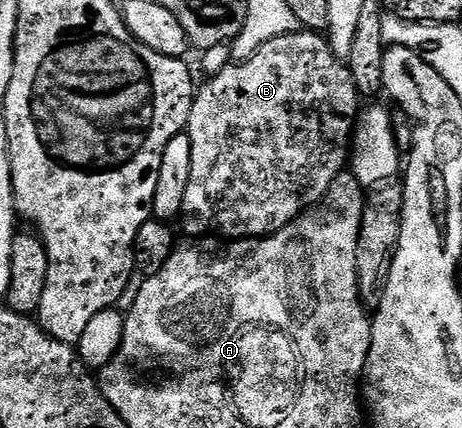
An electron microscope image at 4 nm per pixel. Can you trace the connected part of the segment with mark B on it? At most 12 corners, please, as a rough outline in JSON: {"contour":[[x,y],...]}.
{"contour":[[323,33],[197,89],[192,236],[268,238],[345,173],[362,110]]}

